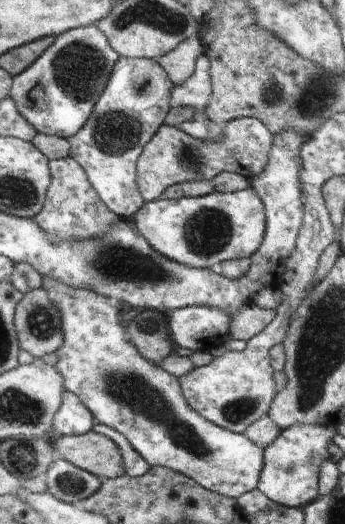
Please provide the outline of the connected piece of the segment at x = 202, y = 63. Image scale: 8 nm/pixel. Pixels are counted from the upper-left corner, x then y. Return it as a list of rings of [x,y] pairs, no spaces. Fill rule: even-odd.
[[[203,52],[198,56],[195,71],[186,82],[180,86],[173,86],[170,92],[171,107],[189,107],[198,110],[204,109],[212,94],[212,81],[210,76],[210,59]]]

